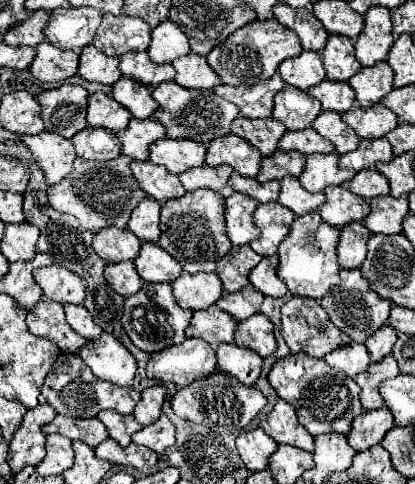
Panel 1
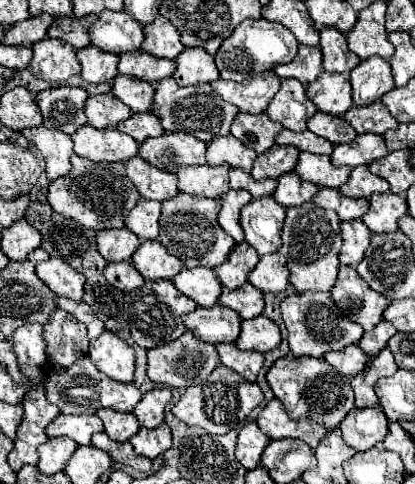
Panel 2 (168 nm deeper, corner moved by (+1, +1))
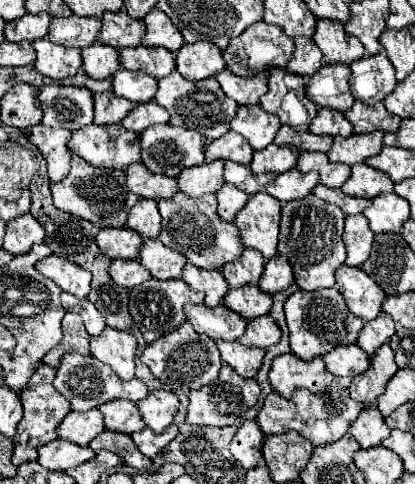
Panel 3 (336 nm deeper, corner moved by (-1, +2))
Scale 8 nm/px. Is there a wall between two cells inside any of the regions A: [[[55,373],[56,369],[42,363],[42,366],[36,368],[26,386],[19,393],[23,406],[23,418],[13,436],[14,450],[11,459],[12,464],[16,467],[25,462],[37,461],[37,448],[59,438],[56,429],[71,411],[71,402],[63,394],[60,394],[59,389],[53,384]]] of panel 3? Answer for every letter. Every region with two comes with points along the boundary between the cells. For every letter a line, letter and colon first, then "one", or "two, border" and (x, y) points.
A: one

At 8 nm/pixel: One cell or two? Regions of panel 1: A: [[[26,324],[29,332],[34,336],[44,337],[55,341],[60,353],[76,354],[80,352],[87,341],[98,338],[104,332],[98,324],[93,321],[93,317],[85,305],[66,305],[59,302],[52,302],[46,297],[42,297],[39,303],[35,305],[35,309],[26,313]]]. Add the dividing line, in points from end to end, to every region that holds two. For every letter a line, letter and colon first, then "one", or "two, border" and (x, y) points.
A: two, border (64, 305), (65, 320), (87, 340)

